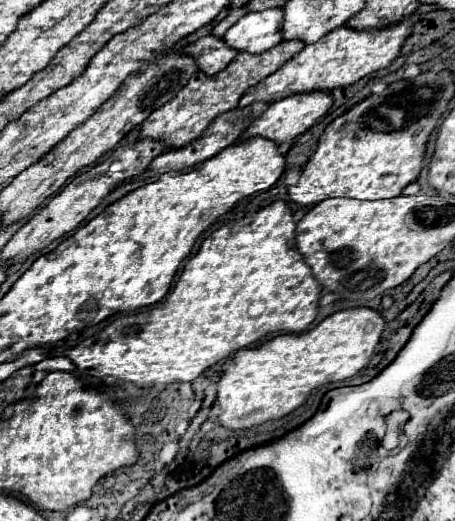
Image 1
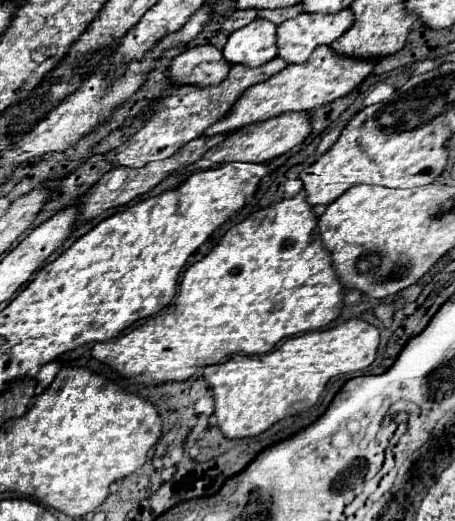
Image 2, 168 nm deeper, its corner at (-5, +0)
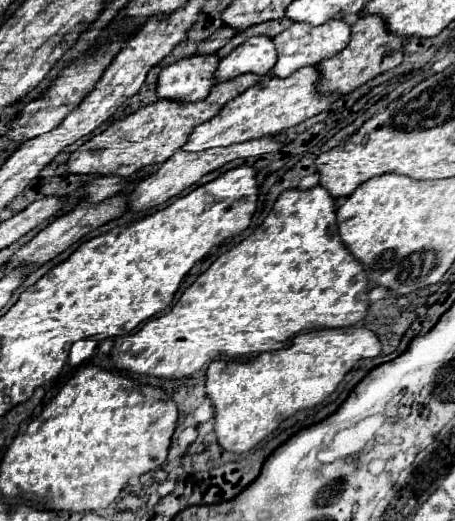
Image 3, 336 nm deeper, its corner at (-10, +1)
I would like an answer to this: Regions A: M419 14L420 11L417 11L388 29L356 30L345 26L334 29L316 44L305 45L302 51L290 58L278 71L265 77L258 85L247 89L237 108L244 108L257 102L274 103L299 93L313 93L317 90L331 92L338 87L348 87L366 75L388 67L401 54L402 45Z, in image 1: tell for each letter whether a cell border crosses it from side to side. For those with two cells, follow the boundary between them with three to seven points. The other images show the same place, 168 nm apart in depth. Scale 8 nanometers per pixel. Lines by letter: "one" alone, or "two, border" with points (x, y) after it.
A: one

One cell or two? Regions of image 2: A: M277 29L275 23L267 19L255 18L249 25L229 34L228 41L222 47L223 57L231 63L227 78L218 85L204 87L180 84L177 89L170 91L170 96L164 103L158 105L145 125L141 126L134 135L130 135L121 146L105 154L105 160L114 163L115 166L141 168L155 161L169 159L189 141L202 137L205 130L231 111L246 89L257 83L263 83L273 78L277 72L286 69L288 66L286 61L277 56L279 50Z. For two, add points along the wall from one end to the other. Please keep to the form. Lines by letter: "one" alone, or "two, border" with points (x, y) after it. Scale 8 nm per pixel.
A: two, border (276, 56), (257, 66), (248, 66), (240, 62), (231, 64)

